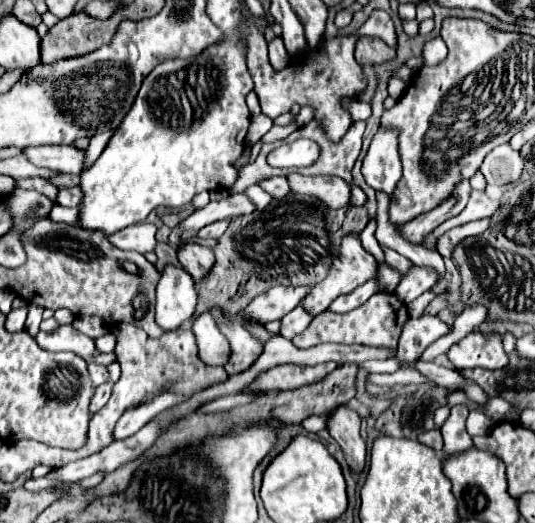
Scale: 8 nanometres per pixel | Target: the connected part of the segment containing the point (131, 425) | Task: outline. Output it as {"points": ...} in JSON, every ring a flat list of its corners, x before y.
{"points":[[167,394,167,396,155,398,151,404,145,404,145,406,133,408,133,410,127,410,127,412,119,418,119,422,117,422,117,426,115,426,115,432,113,432,115,440,135,434,135,432,137,432,147,420,151,420,155,414,159,414,159,412,163,412,167,406,179,404,179,402,183,402,183,400,187,400,187,398,185,398,185,396,171,396,171,394]]}

